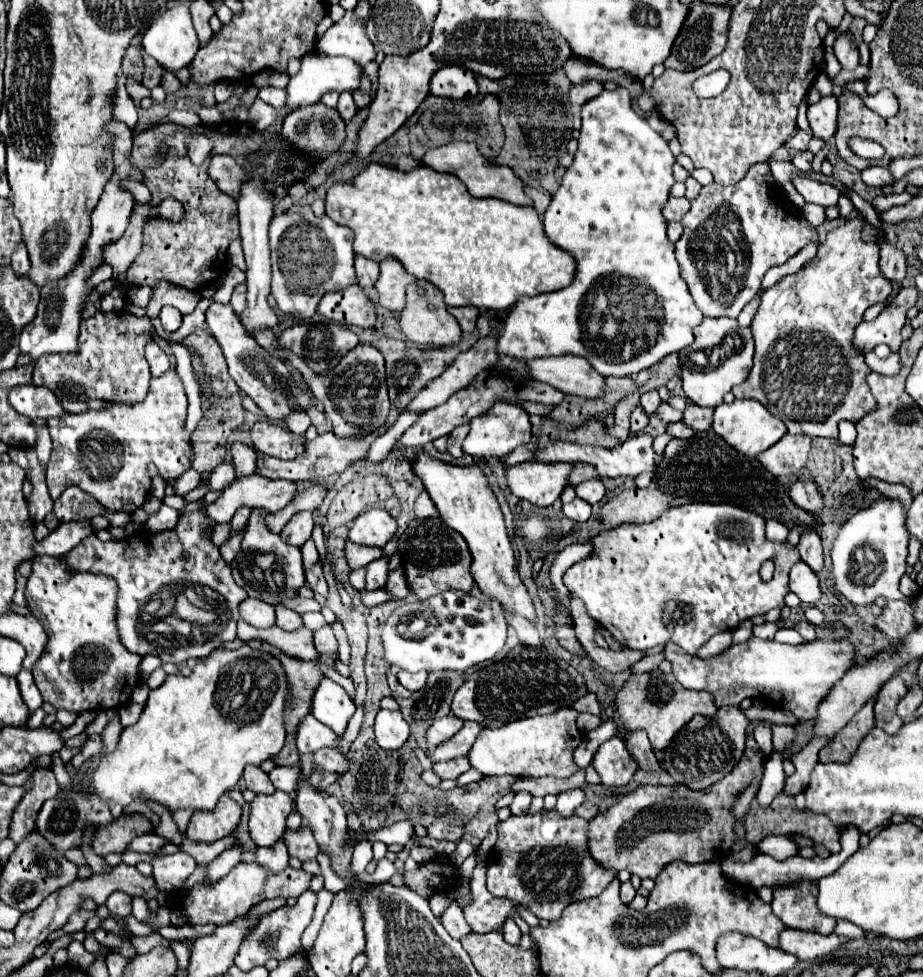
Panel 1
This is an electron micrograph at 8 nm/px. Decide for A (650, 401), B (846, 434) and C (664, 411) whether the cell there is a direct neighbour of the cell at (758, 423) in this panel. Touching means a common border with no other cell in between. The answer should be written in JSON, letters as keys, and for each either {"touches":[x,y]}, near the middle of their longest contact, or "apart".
{"A":"apart","B":"apart","C":"apart"}

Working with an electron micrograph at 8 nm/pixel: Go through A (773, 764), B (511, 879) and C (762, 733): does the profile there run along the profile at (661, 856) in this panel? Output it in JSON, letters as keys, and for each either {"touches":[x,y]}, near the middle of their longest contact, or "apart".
{"A":{"touches":[763,768]},"B":{"touches":[591,852]},"C":{"touches":[759,745]}}

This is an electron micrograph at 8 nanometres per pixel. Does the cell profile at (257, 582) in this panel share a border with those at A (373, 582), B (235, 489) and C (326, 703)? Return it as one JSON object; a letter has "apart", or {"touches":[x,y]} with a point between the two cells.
{"A":"apart","B":{"touches":[260,509]},"C":"apart"}

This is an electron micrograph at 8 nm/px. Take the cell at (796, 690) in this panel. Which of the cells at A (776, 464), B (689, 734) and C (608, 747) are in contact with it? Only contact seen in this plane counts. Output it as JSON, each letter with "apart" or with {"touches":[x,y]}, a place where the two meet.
{"A":"apart","B":{"touches":[728,705]},"C":"apart"}

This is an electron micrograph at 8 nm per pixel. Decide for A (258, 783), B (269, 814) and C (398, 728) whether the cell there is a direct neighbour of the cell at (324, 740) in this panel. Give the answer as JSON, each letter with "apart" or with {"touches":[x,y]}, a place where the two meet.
{"A":"apart","B":"apart","C":"apart"}

